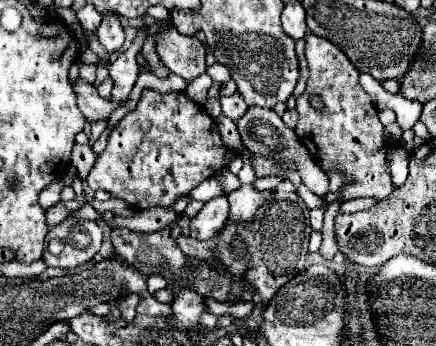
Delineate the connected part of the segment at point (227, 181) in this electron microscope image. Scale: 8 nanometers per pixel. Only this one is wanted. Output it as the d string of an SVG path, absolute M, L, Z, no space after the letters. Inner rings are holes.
M226 169L226 171L216 173L216 175L214 175L214 179L220 183L220 187L222 187L226 193L230 193L230 191L234 191L234 189L238 189L238 187L240 187L238 177L236 177L236 175L232 175L228 169Z

